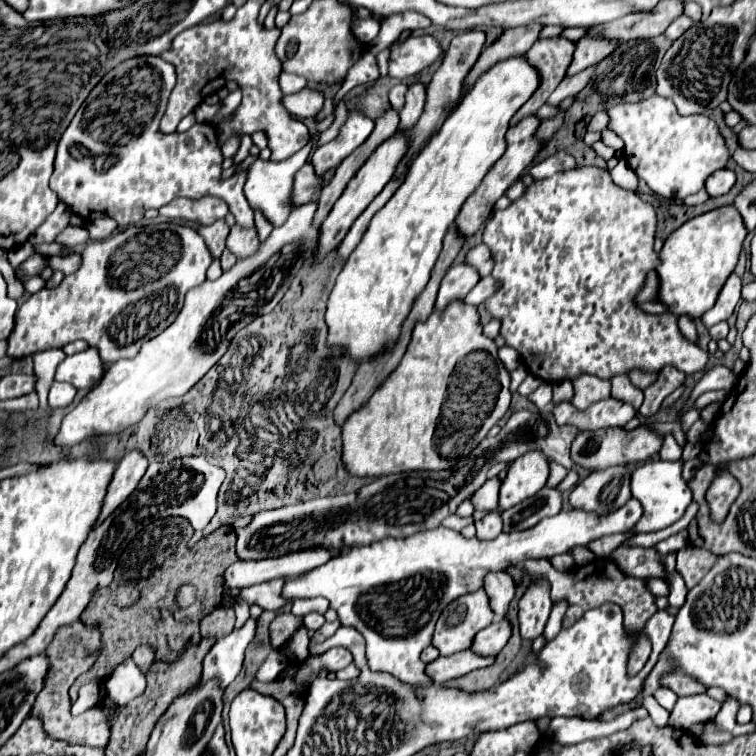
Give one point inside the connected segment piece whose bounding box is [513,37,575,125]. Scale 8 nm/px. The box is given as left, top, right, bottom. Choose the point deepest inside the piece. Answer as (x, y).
(552, 57)

